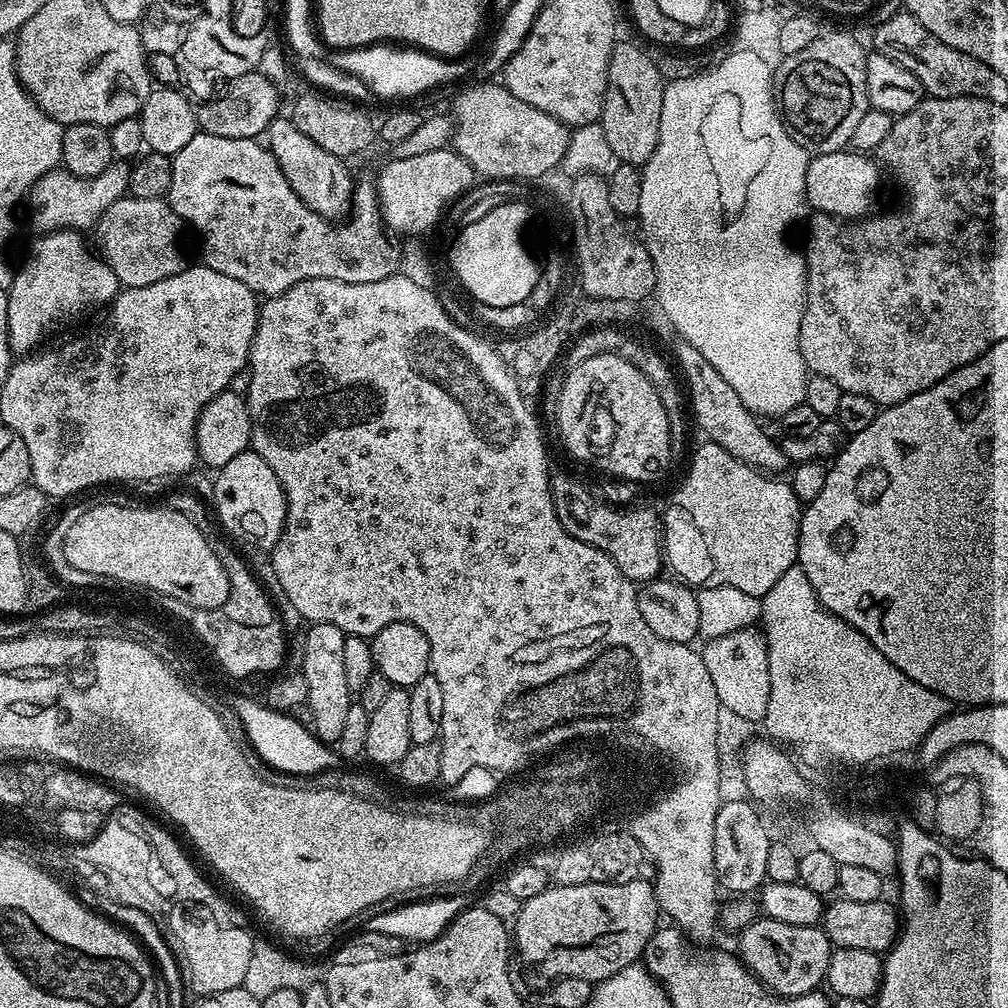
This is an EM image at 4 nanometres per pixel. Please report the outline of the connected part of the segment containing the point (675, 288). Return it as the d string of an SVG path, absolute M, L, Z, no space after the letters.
M729 51L727 58L708 72L698 74L694 78L678 78L667 81L664 85L664 109L658 134L658 146L654 146L654 154L642 165L642 206L638 223L642 233L642 247L650 254L654 262L656 275L655 299L660 301L661 310L666 312L669 325L676 327L679 339L683 343L694 346L726 382L734 389L734 394L742 398L742 402L757 417L772 416L779 418L786 410L794 410L794 406L804 403L806 382L810 375L800 349L800 323L804 313L804 291L808 274L804 270L804 258L796 252L784 239L788 236L792 224L805 219L806 170L810 154L784 129L784 124L776 113L776 99L772 96L772 78L774 72L758 55L750 52Z

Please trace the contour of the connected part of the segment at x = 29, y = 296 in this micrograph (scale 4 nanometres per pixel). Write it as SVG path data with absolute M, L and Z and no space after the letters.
M65 230L62 232L46 232L40 235L37 235L35 238L36 241L32 244L32 252L33 256L29 258L28 261L25 262L24 265L19 265L18 271L12 277L12 285L6 289L8 293L8 341L10 342L10 346L12 347L13 353L16 354L31 354L37 349L41 347L40 344L44 340L44 335L47 332L52 332L56 328L56 323L59 320L76 320L79 316L84 316L87 312L92 312L95 308L103 309L105 306L112 303L113 300L116 298L116 293L121 291L122 286L118 282L118 278L114 274L114 270L110 270L110 266L106 266L103 260L100 259L99 255L93 254L90 251L88 253L88 248L84 245L84 240L79 231L76 230Z

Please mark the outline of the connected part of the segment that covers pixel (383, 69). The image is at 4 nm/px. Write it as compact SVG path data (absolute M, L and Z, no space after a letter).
M383 36L372 40L372 44L359 48L354 53L356 65L351 65L351 72L356 76L368 76L372 68L380 68L380 84L370 89L371 95L385 96L388 100L396 100L399 96L416 96L435 84L444 84L452 80L458 74L458 68L454 62L438 62L433 56L429 56L422 46L418 46L416 40L390 40Z

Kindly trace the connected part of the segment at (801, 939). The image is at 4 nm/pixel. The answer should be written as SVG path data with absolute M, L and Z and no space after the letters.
M756 918L745 928L739 929L738 936L740 936L740 949L738 949L740 959L766 985L768 991L778 996L801 996L807 992L817 991L825 983L834 949L823 927L815 924L790 926L790 922Z

